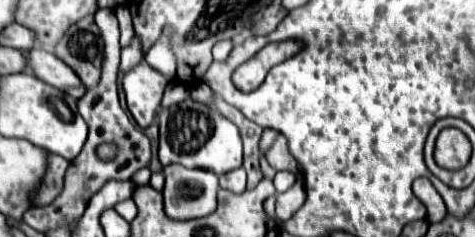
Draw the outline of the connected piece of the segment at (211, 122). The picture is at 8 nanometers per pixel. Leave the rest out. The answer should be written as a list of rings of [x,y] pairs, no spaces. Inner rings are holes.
[[[187,99],[181,105],[161,109],[159,121],[159,161],[163,163],[163,167],[179,163],[183,167],[205,169],[213,171],[215,175],[223,175],[241,165],[243,145],[239,129],[219,111]]]

